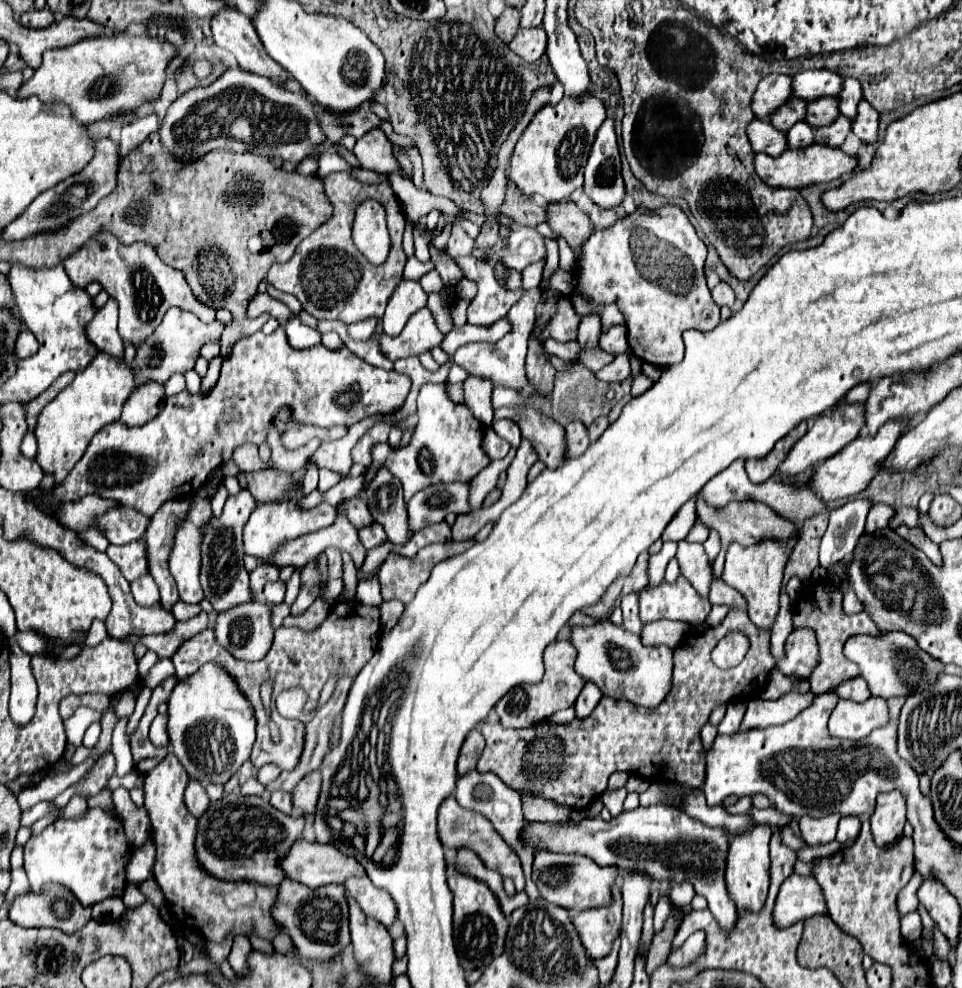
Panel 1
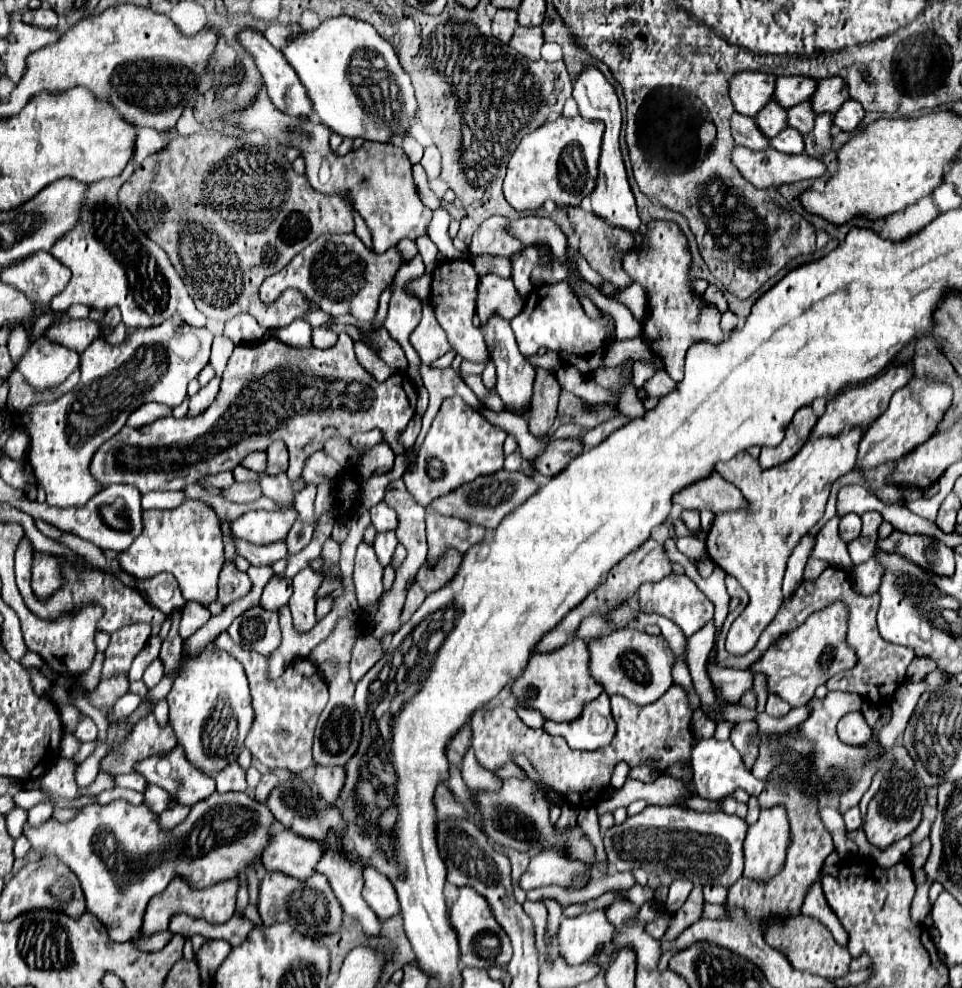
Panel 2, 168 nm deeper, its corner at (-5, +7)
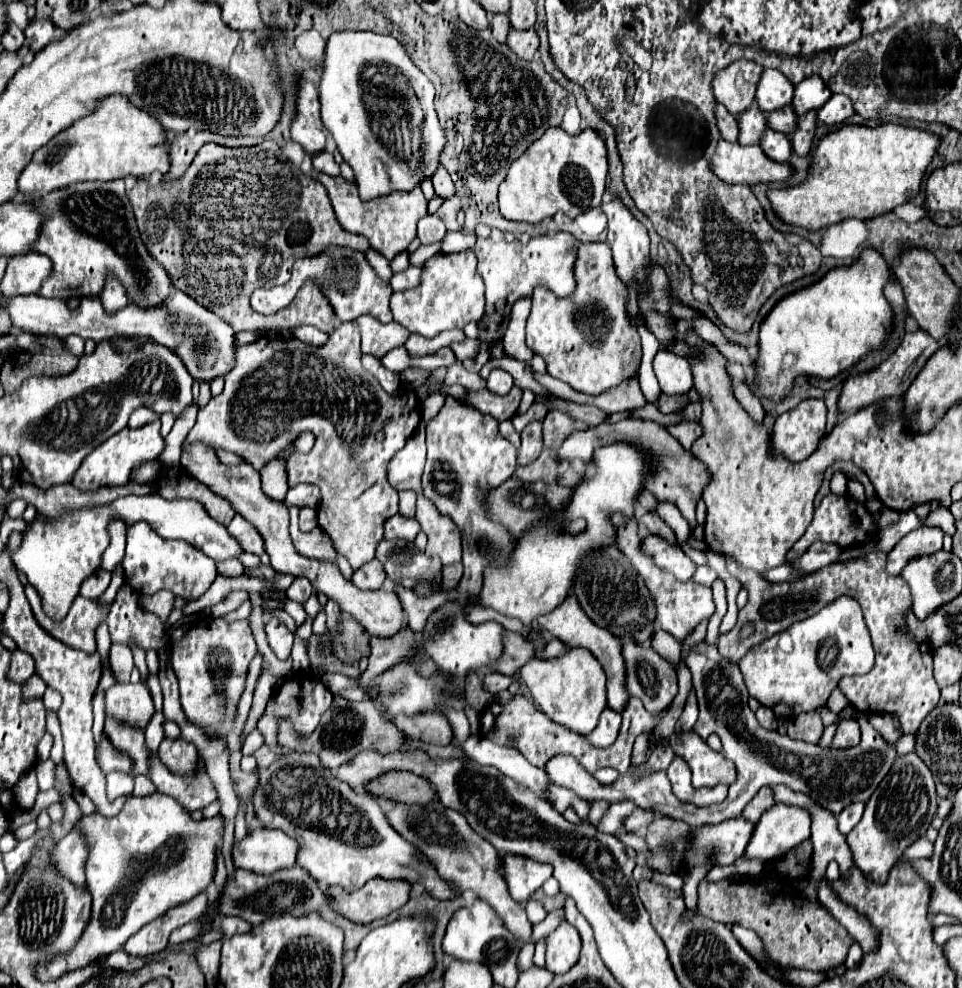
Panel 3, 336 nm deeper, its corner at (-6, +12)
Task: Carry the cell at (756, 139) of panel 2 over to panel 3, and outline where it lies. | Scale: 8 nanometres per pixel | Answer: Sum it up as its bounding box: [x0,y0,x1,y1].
[714,104,738,142]

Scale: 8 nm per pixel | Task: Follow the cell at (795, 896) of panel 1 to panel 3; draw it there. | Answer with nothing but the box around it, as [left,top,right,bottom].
[844,942,862,970]

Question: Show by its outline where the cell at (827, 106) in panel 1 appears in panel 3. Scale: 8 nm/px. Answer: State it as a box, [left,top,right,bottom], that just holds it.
[766,106,796,136]

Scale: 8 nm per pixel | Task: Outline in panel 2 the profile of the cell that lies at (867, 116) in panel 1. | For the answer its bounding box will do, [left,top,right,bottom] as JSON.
[835,99,865,131]

